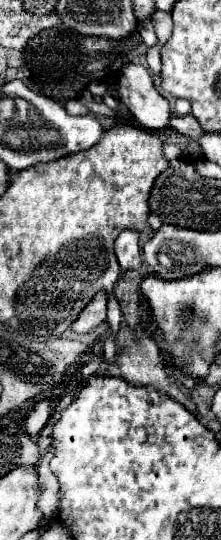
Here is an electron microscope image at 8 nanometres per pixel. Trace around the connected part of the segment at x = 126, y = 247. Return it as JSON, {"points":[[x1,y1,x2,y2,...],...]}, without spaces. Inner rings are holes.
{"points":[[124,229,118,235,114,249,116,249,116,257,118,257,118,263,120,263,122,271,140,267,142,257,140,257,140,245,138,243,140,243,140,231]]}

